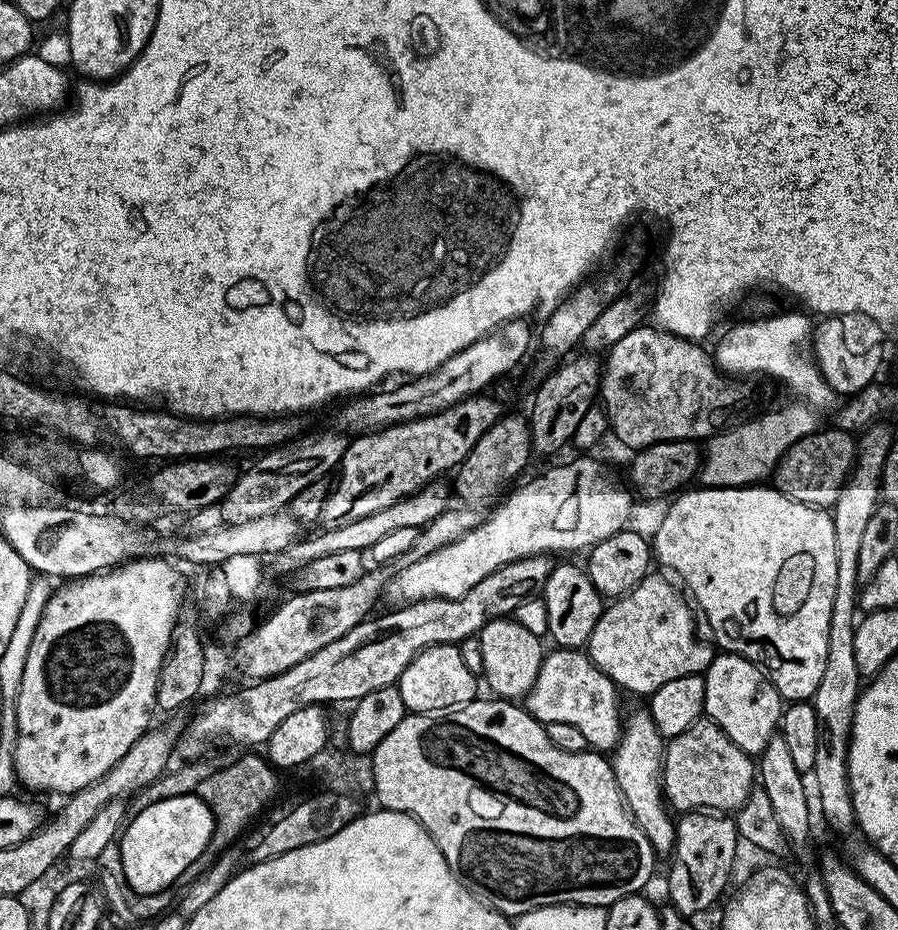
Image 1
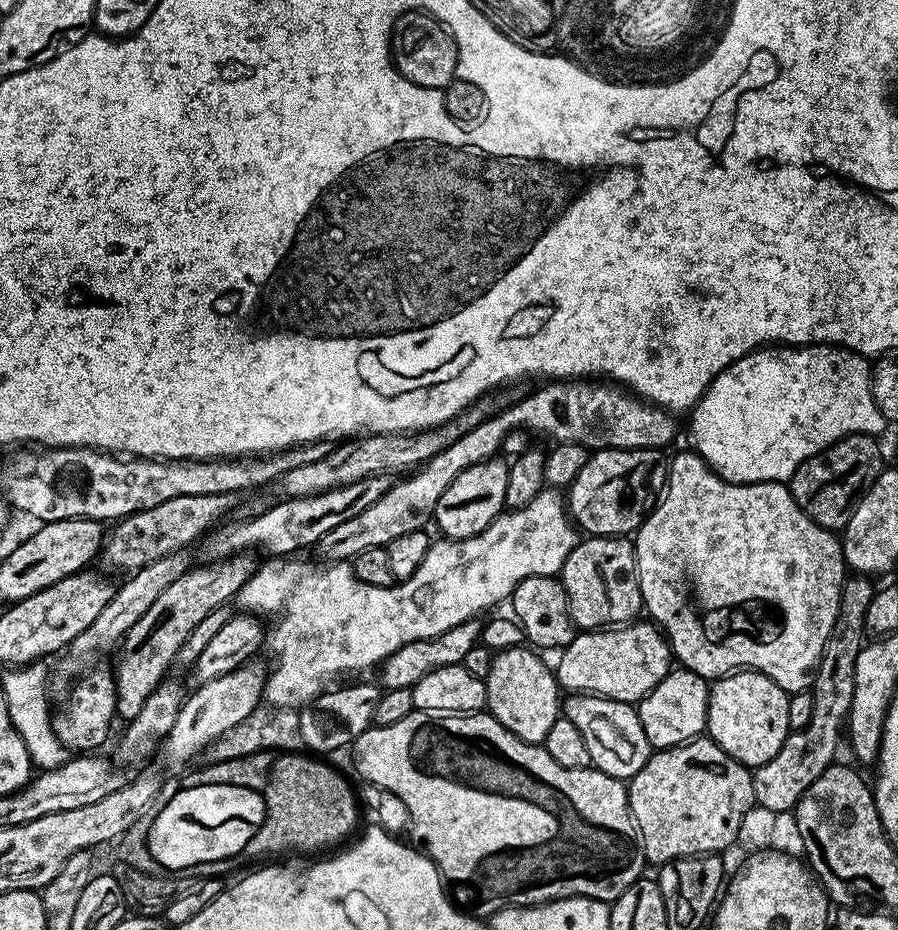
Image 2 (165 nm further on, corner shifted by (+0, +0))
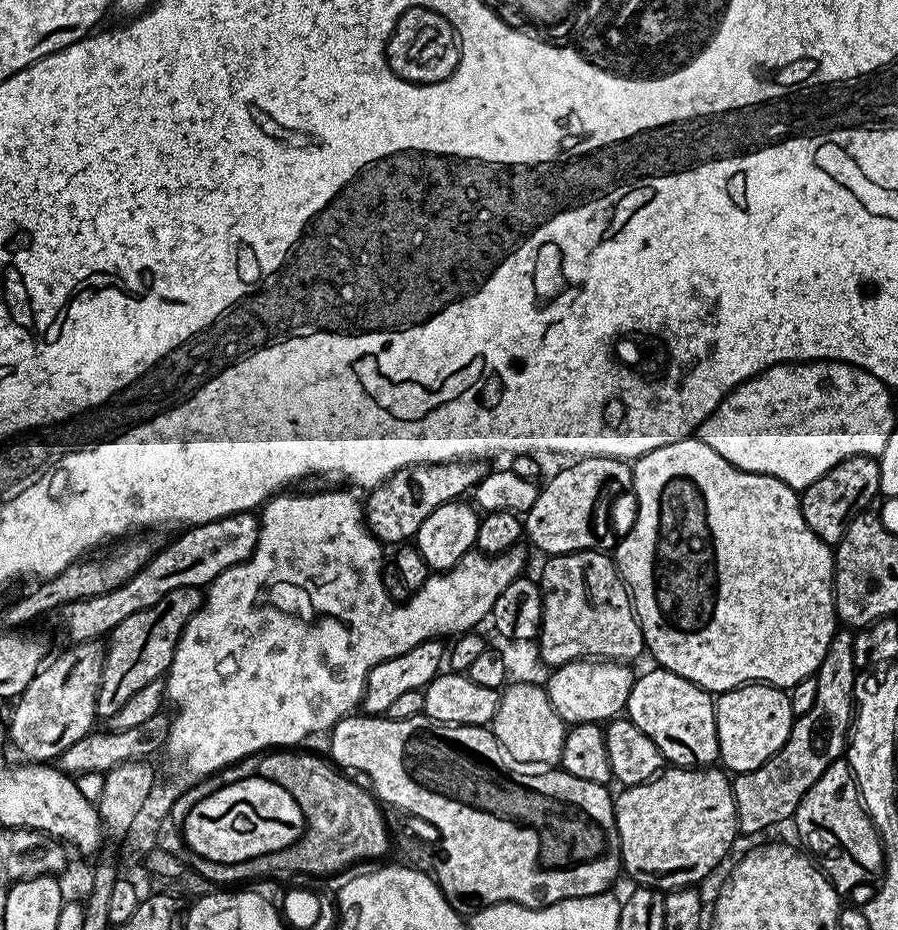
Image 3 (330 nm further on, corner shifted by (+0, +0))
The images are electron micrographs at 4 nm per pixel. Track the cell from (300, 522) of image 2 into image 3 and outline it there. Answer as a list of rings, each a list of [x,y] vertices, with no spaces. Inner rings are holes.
[[[239,512],[214,522],[188,526],[177,540],[172,540],[164,549],[157,551],[118,590],[110,590],[110,594],[78,600],[63,607],[64,628],[68,631],[69,641],[99,640],[107,637],[118,626],[118,622],[126,622],[130,614],[138,614],[138,610],[146,610],[154,606],[170,590],[183,588],[203,589],[214,582],[218,574],[230,570],[230,566],[238,566],[243,560],[249,560],[254,554],[256,543],[260,537],[260,522],[252,512]]]

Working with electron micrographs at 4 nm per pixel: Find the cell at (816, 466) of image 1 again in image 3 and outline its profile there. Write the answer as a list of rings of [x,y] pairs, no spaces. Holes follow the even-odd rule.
[[[871,456],[846,458],[838,462],[838,466],[826,470],[826,474],[818,478],[818,482],[799,493],[802,518],[806,518],[806,526],[810,526],[810,530],[814,530],[814,534],[818,534],[822,542],[835,546],[846,534],[854,517],[865,511],[871,505],[868,503],[880,495],[879,459]]]

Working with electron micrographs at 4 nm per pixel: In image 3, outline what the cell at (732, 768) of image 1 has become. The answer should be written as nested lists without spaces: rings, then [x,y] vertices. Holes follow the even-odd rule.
[[[668,766],[651,780],[629,784],[619,791],[615,793],[614,803],[620,839],[620,863],[623,875],[628,875],[633,885],[657,890],[699,885],[699,880],[706,879],[727,858],[732,843],[738,837],[732,780],[719,767]]]

